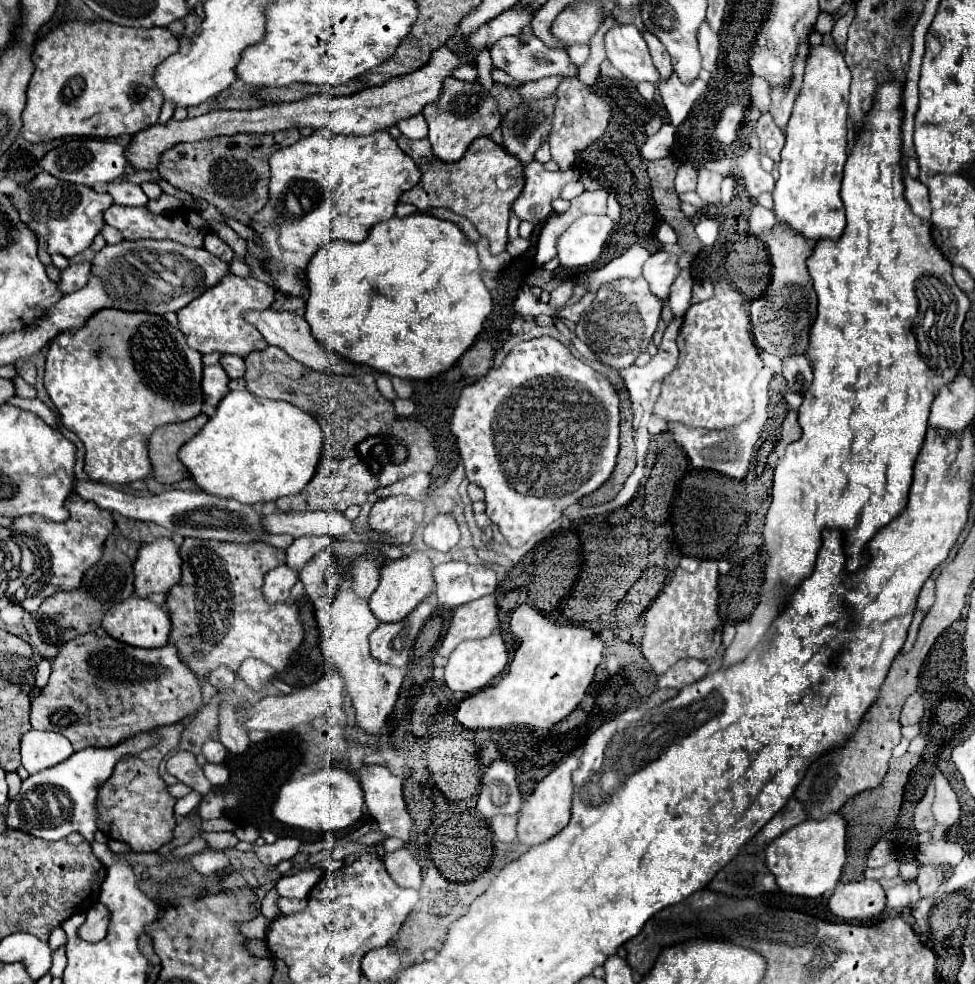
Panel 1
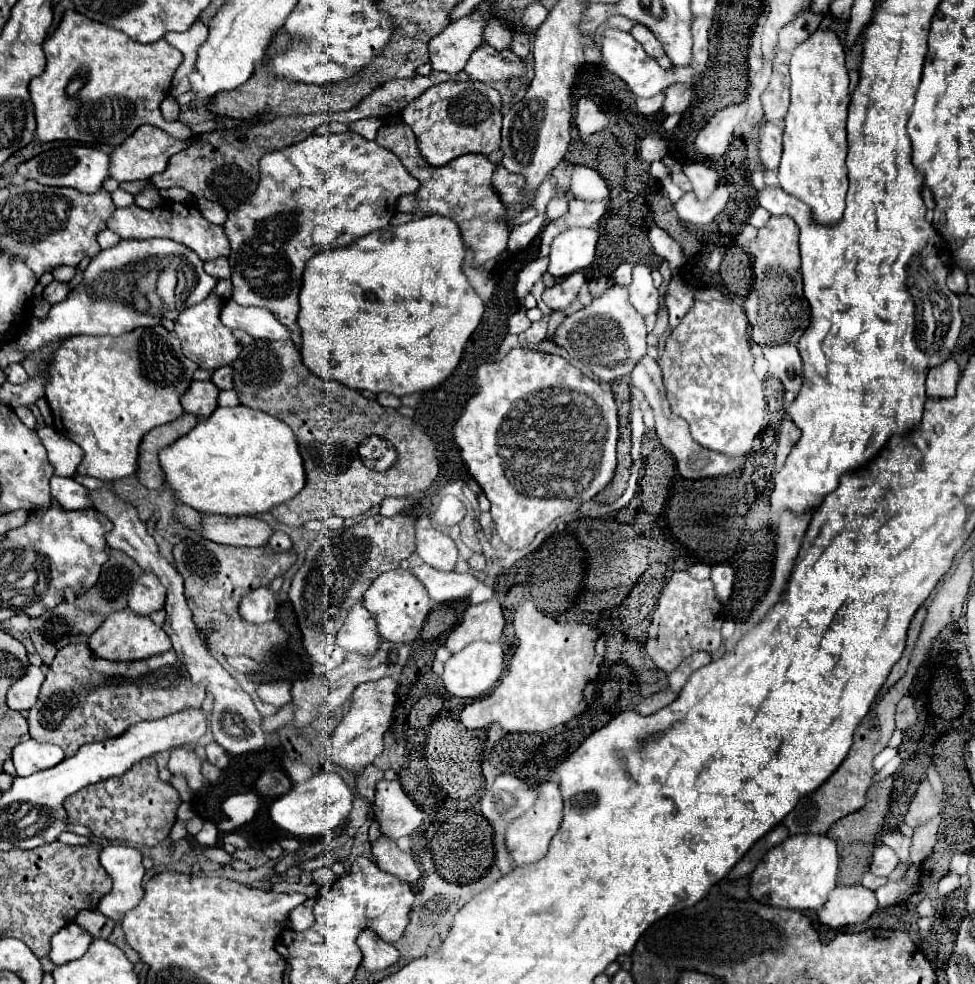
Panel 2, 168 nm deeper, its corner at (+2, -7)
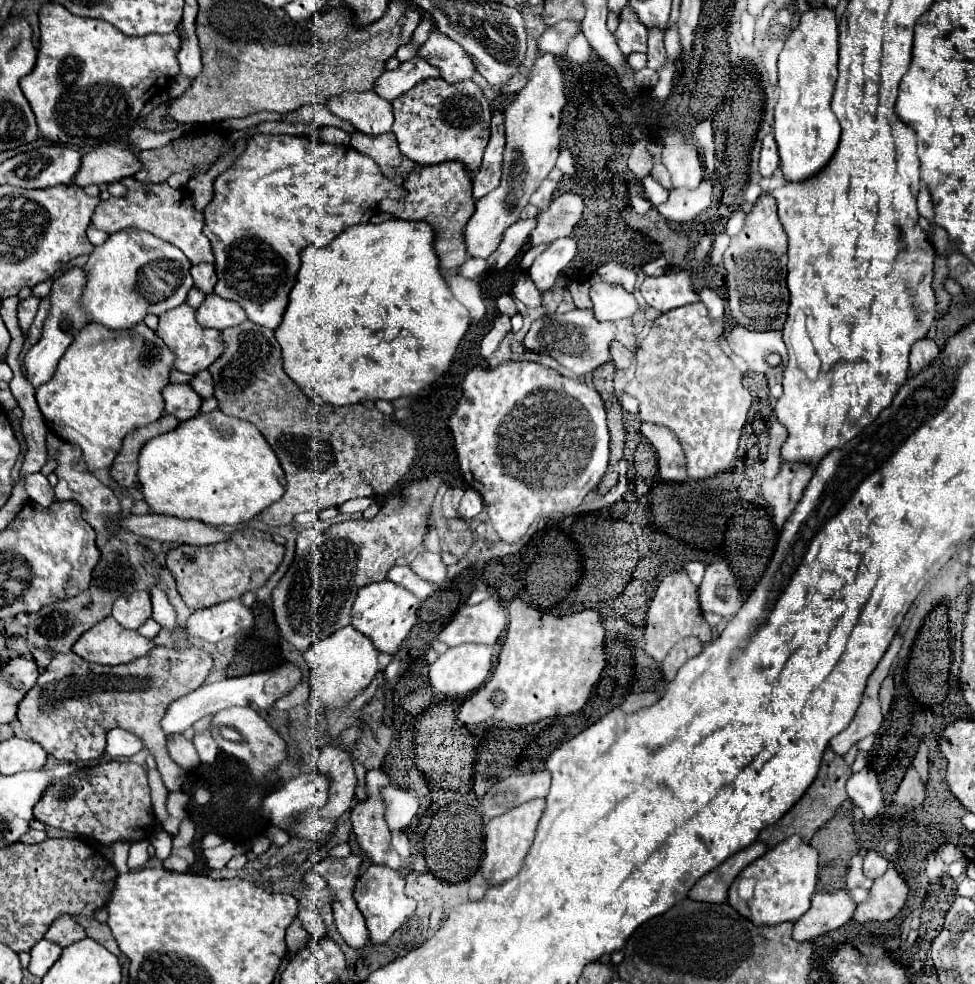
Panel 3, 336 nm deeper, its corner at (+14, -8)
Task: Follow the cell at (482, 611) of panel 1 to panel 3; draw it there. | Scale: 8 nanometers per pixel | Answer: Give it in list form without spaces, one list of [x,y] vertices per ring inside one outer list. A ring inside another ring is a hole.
[[[488,598],[476,606],[462,606],[438,638],[448,646],[458,646],[464,642],[496,644],[506,628],[506,622],[506,612],[500,600]]]

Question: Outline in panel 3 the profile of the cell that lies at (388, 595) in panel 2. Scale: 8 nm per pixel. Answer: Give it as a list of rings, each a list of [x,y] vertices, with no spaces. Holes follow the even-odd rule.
[[[382,580],[376,584],[368,584],[368,588],[362,588],[358,592],[358,598],[352,606],[352,626],[366,638],[370,638],[378,652],[394,654],[402,644],[402,640],[412,630],[412,626],[416,624],[418,608],[420,600],[412,596],[412,592],[400,588],[398,584],[392,584],[390,580]]]

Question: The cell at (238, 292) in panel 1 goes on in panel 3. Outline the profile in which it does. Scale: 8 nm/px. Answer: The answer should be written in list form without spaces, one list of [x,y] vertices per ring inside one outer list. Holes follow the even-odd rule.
[[[182,304],[182,306],[174,308],[172,312],[166,312],[164,316],[160,316],[160,328],[156,330],[156,334],[174,352],[174,356],[176,356],[174,368],[180,372],[186,372],[186,374],[196,374],[200,370],[206,370],[220,356],[220,352],[224,348],[224,344],[220,340],[220,332],[202,328],[196,322],[196,310],[190,308],[188,304]]]

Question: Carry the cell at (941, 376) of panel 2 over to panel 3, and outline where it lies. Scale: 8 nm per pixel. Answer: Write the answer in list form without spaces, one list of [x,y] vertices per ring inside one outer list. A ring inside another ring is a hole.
[[[924,338],[914,342],[912,352],[910,352],[910,372],[920,372],[922,368],[930,366],[930,362],[940,354],[940,348],[936,346],[936,342],[932,338]]]

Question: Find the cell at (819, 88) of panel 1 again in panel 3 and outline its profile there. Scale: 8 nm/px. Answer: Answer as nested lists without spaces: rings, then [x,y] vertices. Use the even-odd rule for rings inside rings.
[[[810,8],[800,16],[778,58],[780,98],[774,110],[774,136],[782,158],[782,170],[790,182],[806,180],[824,168],[840,142],[840,124],[830,110],[834,82],[838,78],[838,24],[834,8]]]

